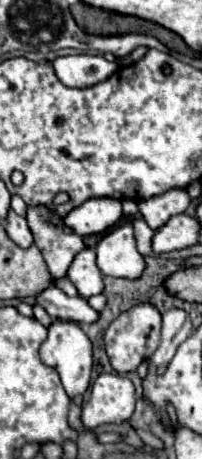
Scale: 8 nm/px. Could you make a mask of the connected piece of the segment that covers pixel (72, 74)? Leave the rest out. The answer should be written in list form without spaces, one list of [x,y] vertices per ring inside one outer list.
[[[68,55],[54,61],[54,71],[66,87],[92,87],[118,69],[102,55]]]

